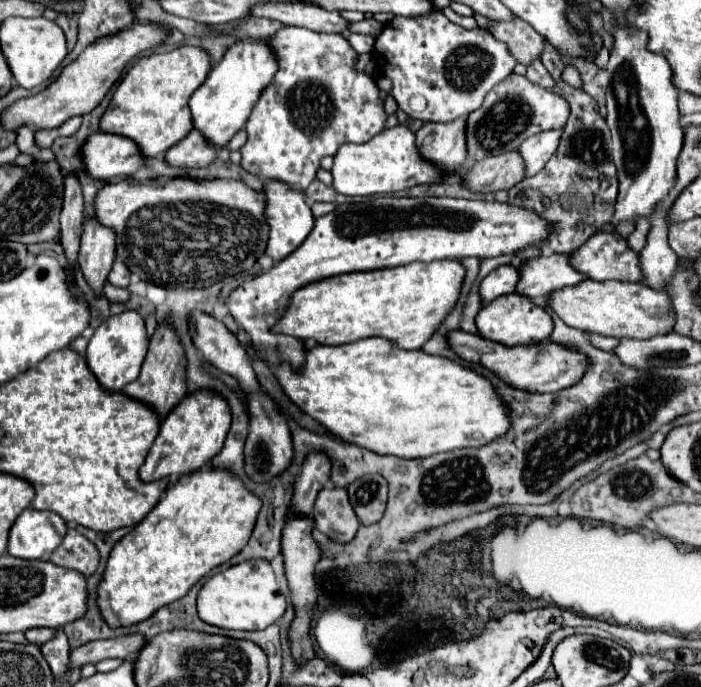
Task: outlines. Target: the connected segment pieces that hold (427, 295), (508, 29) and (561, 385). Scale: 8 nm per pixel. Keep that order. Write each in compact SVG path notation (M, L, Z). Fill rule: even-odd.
M440 260L440 262L412 262L408 266L394 266L392 270L372 270L364 274L340 274L336 278L328 278L324 282L316 282L300 288L292 296L292 306L286 310L284 318L274 326L280 334L290 334L302 340L316 340L320 344L350 344L370 336L382 336L394 340L404 350L422 348L436 328L446 320L446 316L454 310L462 282L466 276L466 268L458 260Z
M514 18L512 22L494 22L490 28L490 34L494 34L494 38L506 42L512 56L526 66L536 56L540 56L540 52L544 48L544 38L528 22L524 22L520 18Z
M462 330L448 334L450 348L468 362L480 362L482 366L496 372L504 382L528 390L528 392L558 392L568 386L574 386L584 370L588 370L588 362L584 362L584 354L576 354L576 350L568 350L568 346L556 346L556 342L540 342L530 346L504 346L492 340L482 338L480 334L468 334Z

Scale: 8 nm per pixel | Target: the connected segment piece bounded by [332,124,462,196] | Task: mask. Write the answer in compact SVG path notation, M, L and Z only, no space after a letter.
M398 124L390 130L384 130L376 138L364 144L344 144L334 156L332 176L334 190L346 196L370 196L370 194L394 194L416 184L440 184L460 180L462 172L450 174L450 178L440 178L444 170L436 170L430 162L424 162L416 154L416 134L406 126Z

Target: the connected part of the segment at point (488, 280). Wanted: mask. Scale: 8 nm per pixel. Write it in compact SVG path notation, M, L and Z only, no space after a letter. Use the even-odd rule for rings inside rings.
M504 264L482 280L480 296L484 298L484 302L490 302L498 296L512 294L512 292L516 292L518 280L520 280L520 270L512 264Z

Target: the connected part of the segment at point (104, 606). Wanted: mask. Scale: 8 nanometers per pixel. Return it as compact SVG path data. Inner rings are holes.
M208 466L208 470L200 468L178 478L176 484L168 486L164 498L148 514L148 518L144 518L112 548L104 580L98 586L98 604L104 620L110 626L130 626L146 620L158 608L182 598L202 576L228 562L248 544L260 510L262 500L250 492L244 482L228 468Z

